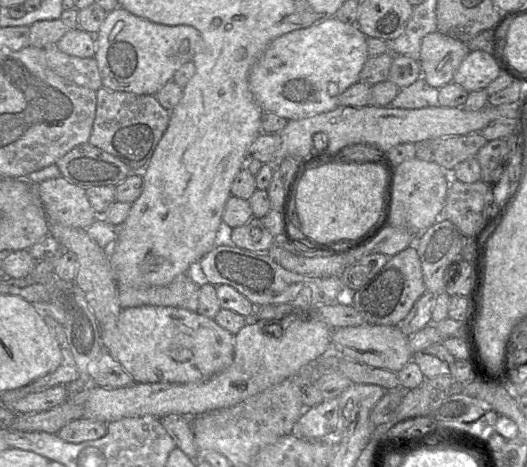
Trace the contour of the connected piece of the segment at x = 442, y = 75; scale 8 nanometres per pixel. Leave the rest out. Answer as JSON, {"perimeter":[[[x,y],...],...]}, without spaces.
{"perimeter":[[[439,31],[427,34],[421,41],[421,77],[435,88],[453,81],[461,62],[470,52],[466,43]]]}

